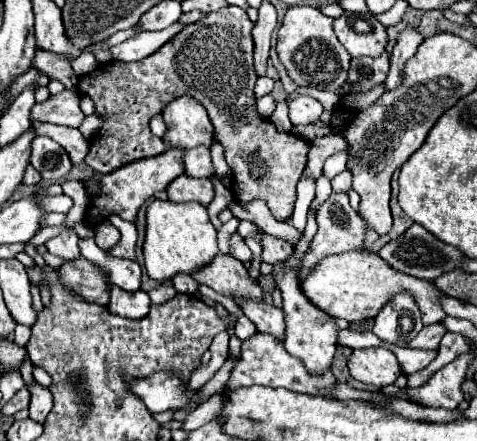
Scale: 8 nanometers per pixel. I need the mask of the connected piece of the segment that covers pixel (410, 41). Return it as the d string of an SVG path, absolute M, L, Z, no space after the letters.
M407 26L407 28L399 34L397 44L395 44L393 50L391 50L391 70L389 70L389 76L387 76L387 80L385 80L387 90L393 90L393 88L397 88L397 86L401 84L403 66L405 66L405 62L407 62L411 56L415 56L415 52L417 52L417 48L419 48L419 44L421 44L423 40L425 40L423 34L421 34L417 28L413 28L413 26Z

